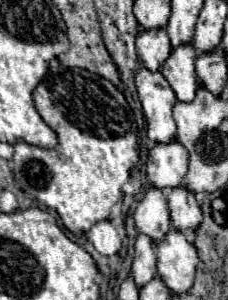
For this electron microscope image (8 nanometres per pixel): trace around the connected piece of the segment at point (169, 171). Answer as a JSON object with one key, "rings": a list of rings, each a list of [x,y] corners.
{"rings":[[[170,140],[166,144],[154,144],[148,152],[146,174],[156,188],[180,186],[188,170],[188,150],[180,140]]]}

